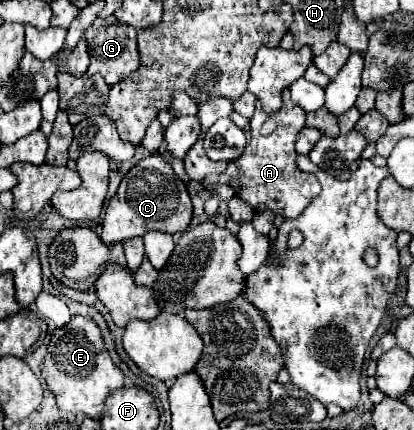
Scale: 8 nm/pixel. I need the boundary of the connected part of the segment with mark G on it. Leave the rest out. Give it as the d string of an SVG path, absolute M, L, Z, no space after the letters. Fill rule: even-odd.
M116 16L108 18L98 18L88 30L86 30L86 40L88 40L88 54L90 54L90 68L88 76L100 72L106 82L112 86L130 72L136 72L140 66L140 54L136 48L136 30L128 24L122 24Z

